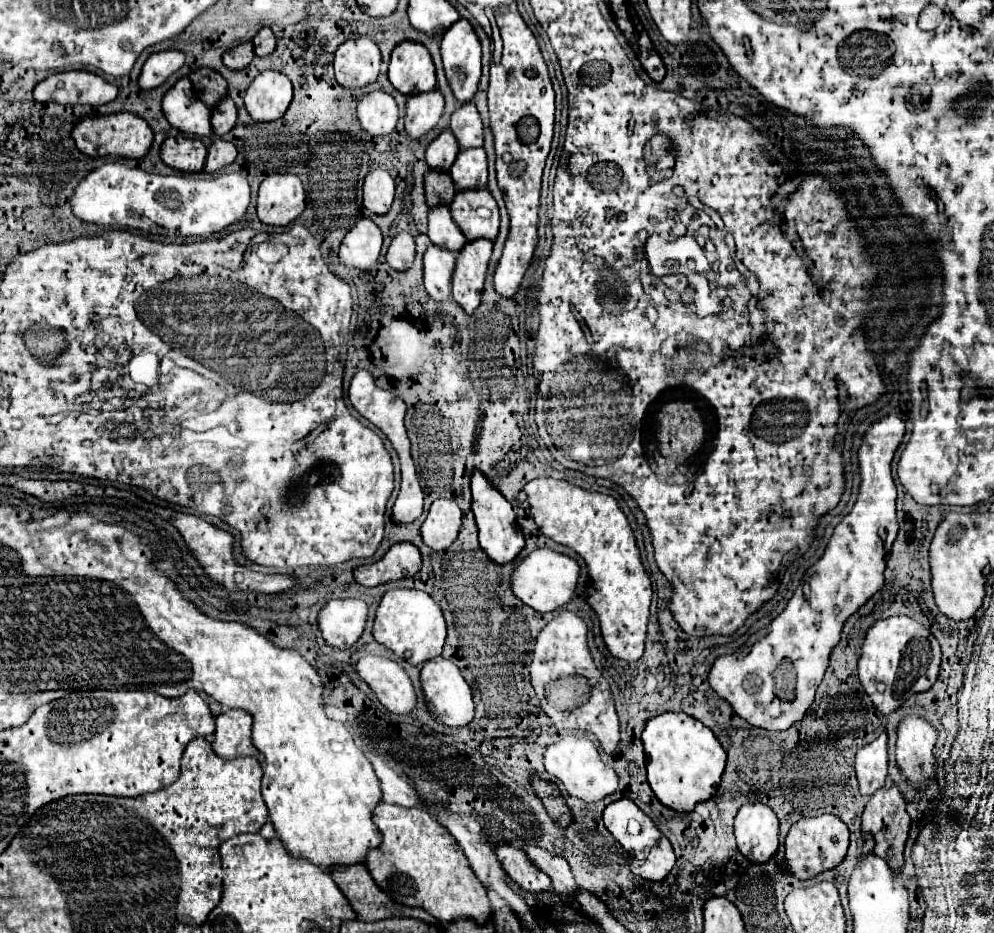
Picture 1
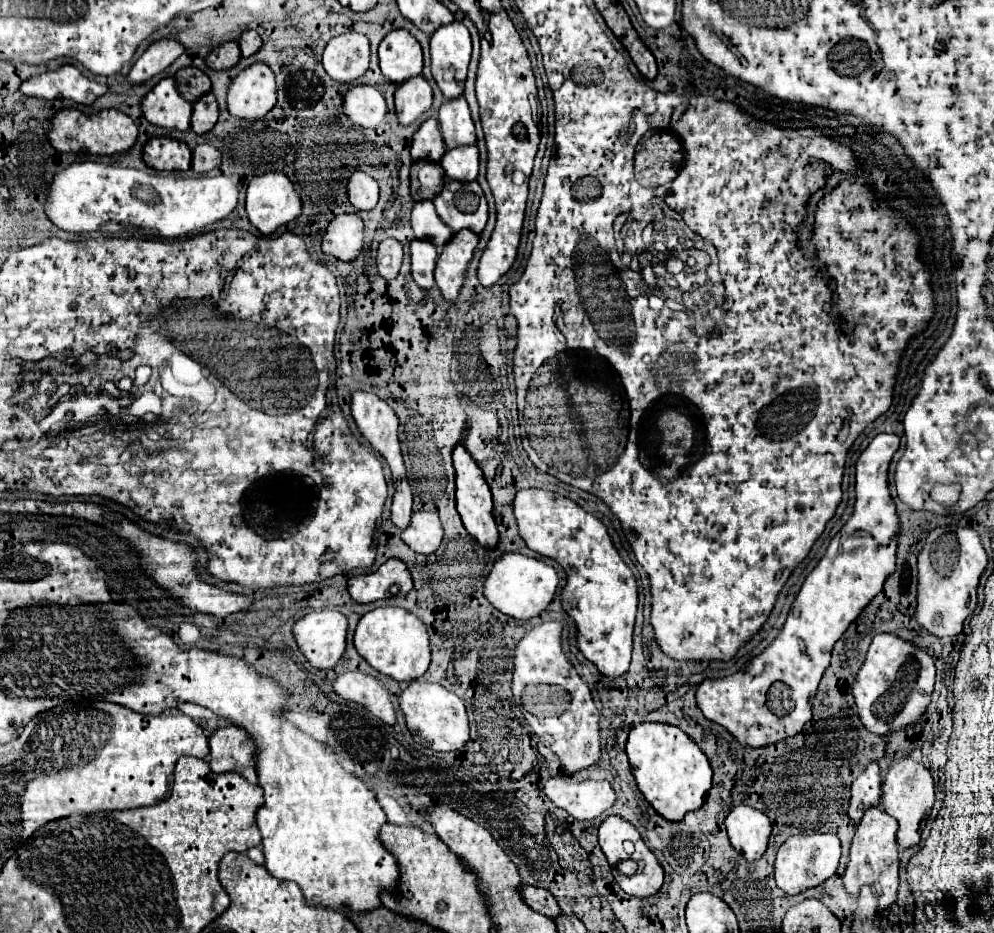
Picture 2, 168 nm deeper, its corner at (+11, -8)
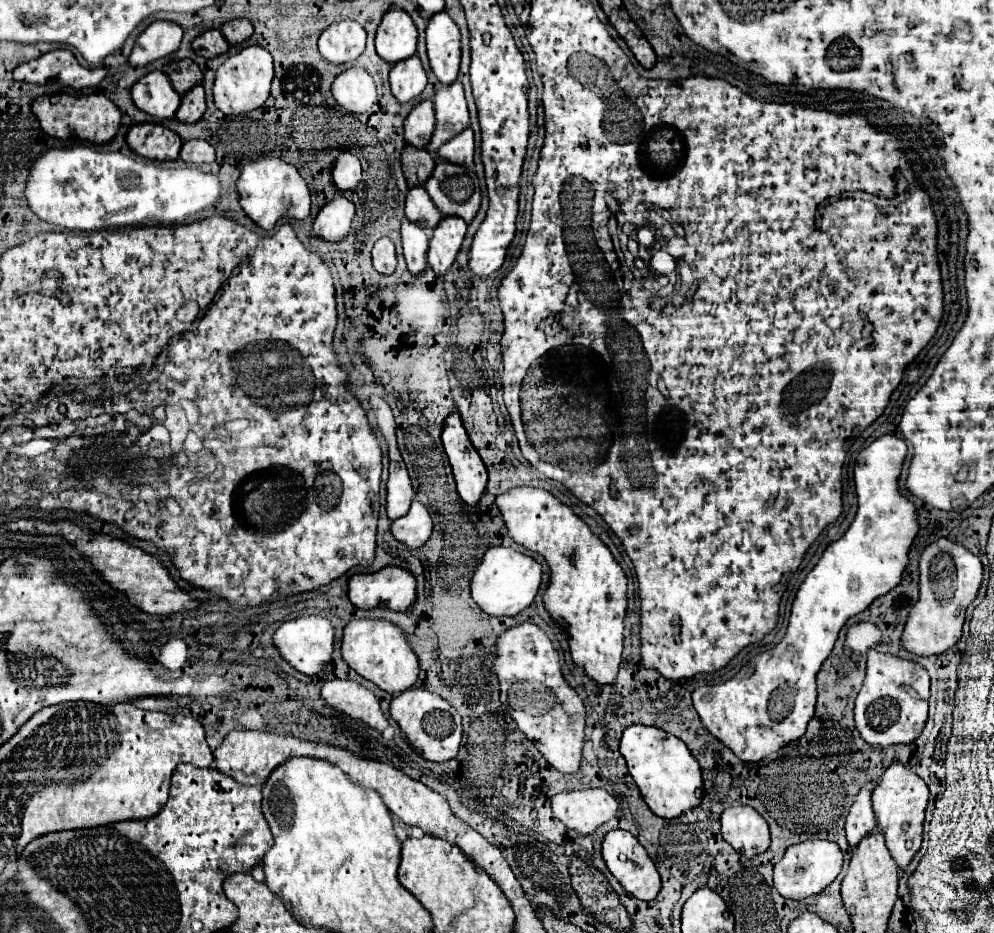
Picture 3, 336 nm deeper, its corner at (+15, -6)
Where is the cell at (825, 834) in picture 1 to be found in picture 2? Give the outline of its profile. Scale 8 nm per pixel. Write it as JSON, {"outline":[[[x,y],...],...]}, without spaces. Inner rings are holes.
{"outline":[[[812,834],[812,836],[792,836],[788,838],[776,854],[774,874],[776,884],[780,890],[784,890],[788,896],[800,894],[808,888],[814,888],[822,882],[826,882],[830,876],[836,874],[838,862],[840,862],[840,840],[836,834]]]}

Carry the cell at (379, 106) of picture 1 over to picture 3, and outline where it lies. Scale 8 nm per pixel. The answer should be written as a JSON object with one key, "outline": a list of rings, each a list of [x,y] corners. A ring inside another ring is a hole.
{"outline":[[[348,68],[332,84],[336,102],[354,114],[366,114],[376,104],[376,84],[364,68]]]}

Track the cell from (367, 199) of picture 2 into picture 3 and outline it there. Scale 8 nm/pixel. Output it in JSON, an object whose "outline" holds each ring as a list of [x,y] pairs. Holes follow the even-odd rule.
{"outline":[[[344,152],[336,164],[334,164],[334,170],[332,170],[332,176],[334,176],[334,184],[342,190],[342,192],[354,192],[356,186],[360,184],[360,178],[362,178],[362,172],[360,172],[360,162],[354,154],[350,152]]]}

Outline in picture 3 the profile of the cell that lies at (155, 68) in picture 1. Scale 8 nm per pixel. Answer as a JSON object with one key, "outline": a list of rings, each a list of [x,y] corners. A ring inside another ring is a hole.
{"outline":[[[152,22],[136,40],[128,58],[130,66],[146,66],[158,58],[164,58],[178,50],[182,42],[182,28],[174,22]]]}

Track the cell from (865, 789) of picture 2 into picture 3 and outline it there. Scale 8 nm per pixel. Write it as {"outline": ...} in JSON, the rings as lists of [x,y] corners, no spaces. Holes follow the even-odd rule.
{"outline":[[[868,782],[860,788],[860,792],[856,794],[856,800],[850,808],[850,814],[846,816],[846,838],[850,842],[850,846],[856,846],[862,836],[866,836],[868,832],[872,832],[876,828],[876,816],[872,810],[872,788],[876,786],[876,782]]]}

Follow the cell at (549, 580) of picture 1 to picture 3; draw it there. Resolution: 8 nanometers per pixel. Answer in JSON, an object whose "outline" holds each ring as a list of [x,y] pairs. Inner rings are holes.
{"outline":[[[494,546],[488,548],[488,552],[482,558],[482,564],[478,566],[478,570],[472,576],[472,598],[474,602],[490,616],[516,616],[520,614],[524,608],[528,608],[540,588],[542,582],[542,568],[540,564],[522,554],[516,552],[512,548],[504,548],[504,546]]]}

